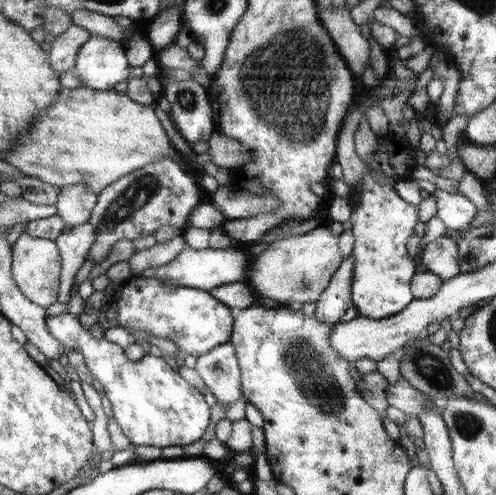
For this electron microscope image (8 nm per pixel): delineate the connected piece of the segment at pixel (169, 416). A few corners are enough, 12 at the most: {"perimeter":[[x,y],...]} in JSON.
{"perimeter":[[72,313],[48,332],[82,353],[133,446],[192,445],[203,395],[163,358],[130,360]]}

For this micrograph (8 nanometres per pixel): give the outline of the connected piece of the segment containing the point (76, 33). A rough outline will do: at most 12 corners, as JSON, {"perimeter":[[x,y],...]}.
{"perimeter":[[70,26],[51,42],[55,71],[73,70],[80,47],[91,37]]}

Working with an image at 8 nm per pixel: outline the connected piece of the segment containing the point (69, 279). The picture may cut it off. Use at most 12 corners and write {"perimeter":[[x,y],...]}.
{"perimeter":[[90,223],[65,227],[57,301],[66,306],[95,239]]}

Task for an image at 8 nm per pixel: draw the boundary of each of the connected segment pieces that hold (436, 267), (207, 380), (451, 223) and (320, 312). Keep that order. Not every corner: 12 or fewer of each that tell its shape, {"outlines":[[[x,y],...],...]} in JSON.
{"outlines":[[[441,235],[423,248],[419,263],[443,281],[459,275],[454,238]],[[230,342],[198,357],[194,370],[226,410],[242,398]],[[437,188],[437,216],[447,228],[463,229],[477,215],[462,193]],[[348,255],[317,300],[316,316],[338,324],[350,306],[354,257]]]}

